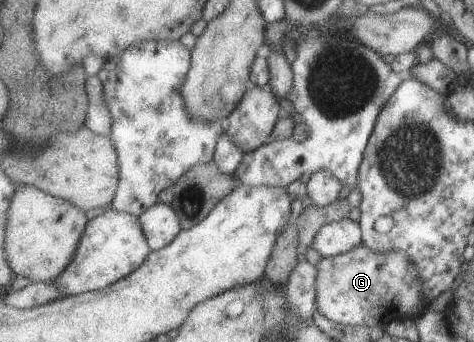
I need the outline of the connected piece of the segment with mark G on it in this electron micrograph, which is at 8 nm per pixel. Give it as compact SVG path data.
M362 243L348 253L322 258L317 265L316 305L317 310L330 321L341 326L376 326L402 318L418 318L429 303L422 297L417 269L402 252L373 252Z

